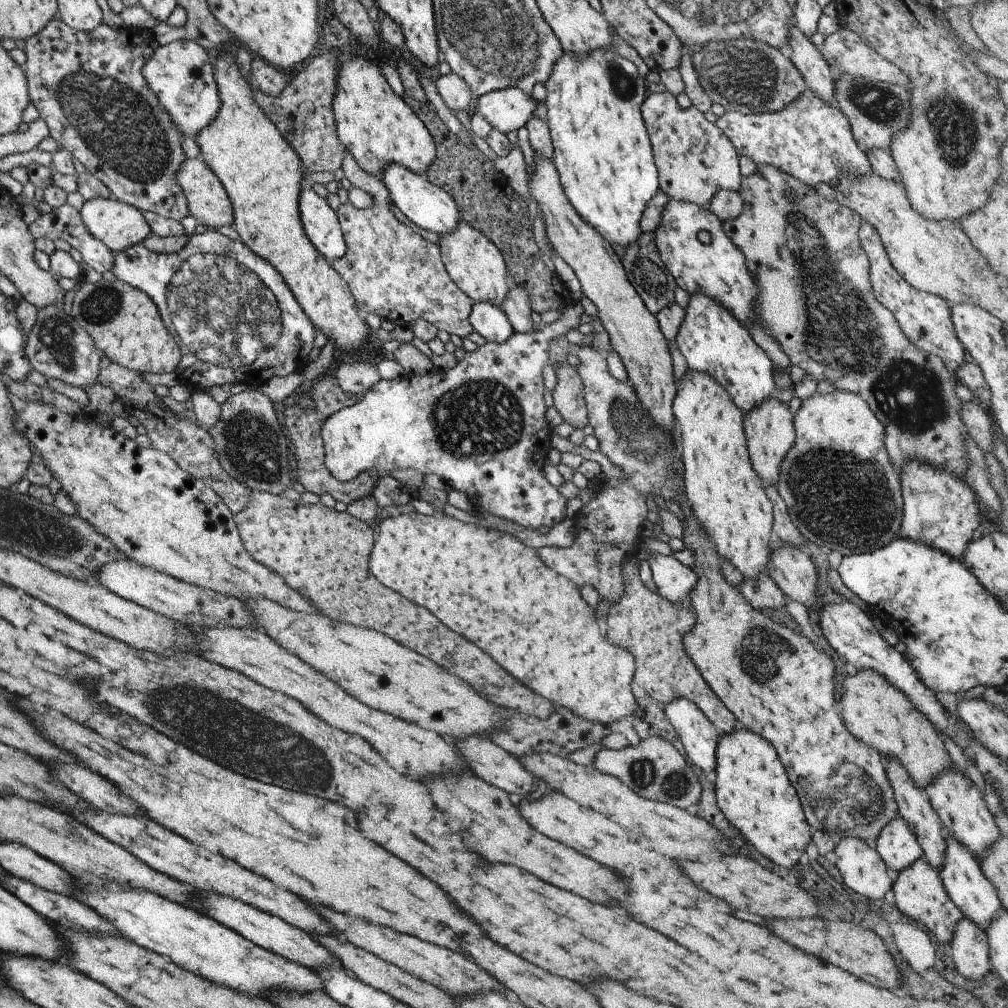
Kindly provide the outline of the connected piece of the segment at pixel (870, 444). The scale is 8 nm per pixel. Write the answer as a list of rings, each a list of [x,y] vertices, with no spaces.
[[[827,392],[827,394],[811,394],[811,396],[801,399],[801,406],[793,415],[794,440],[793,446],[787,450],[785,458],[779,464],[779,476],[775,482],[774,488],[777,490],[779,497],[785,504],[789,520],[793,522],[793,526],[799,530],[803,539],[807,538],[811,544],[821,546],[821,538],[825,540],[825,548],[829,551],[837,551],[843,557],[847,555],[856,555],[859,553],[868,553],[875,549],[881,548],[900,533],[900,523],[902,518],[902,499],[901,488],[899,483],[899,474],[887,456],[885,450],[884,438],[885,432],[881,422],[877,420],[875,414],[869,410],[869,406],[857,395],[851,392]]]

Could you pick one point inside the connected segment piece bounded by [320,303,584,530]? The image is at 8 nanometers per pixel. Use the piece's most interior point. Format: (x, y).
(480, 427)

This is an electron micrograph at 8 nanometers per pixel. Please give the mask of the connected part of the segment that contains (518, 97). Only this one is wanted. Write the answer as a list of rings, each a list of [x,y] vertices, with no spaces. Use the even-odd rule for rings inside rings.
[[[516,87],[503,88],[477,98],[475,112],[493,130],[506,133],[519,130],[532,118],[537,102]]]

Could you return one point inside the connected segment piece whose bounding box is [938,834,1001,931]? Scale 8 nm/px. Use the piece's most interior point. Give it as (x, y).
(960, 874)

